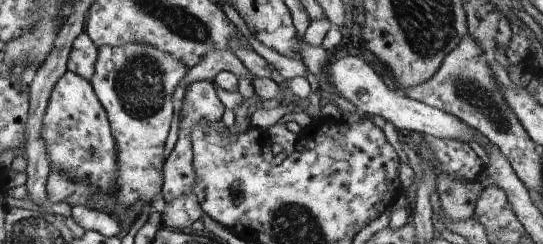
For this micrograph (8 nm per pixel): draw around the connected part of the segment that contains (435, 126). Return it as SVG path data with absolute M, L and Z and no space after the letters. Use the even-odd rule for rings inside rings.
M353 53L352 55L336 59L336 61L332 61L330 56L325 69L328 71L333 89L339 91L343 97L356 105L360 115L367 113L377 117L379 121L391 121L396 128L406 129L406 131L416 131L420 134L430 133L430 135L434 135L436 138L445 140L458 140L466 143L475 141L486 150L494 147L494 143L490 140L488 141L488 139L478 141L480 132L470 127L459 117L447 111L426 105L418 100L413 100L400 91L392 91L382 78L376 74L374 68L360 55Z

